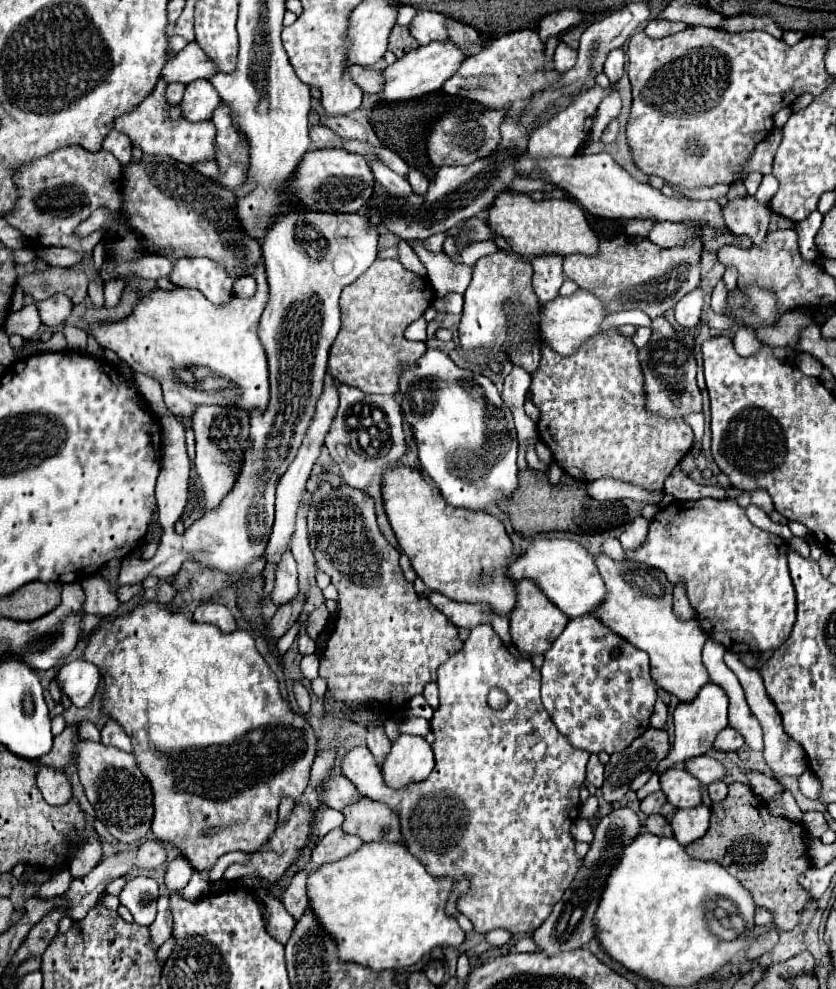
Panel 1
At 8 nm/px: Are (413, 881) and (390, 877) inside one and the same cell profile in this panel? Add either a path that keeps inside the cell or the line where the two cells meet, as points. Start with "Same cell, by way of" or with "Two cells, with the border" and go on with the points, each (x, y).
Same cell, by way of (401, 878)

